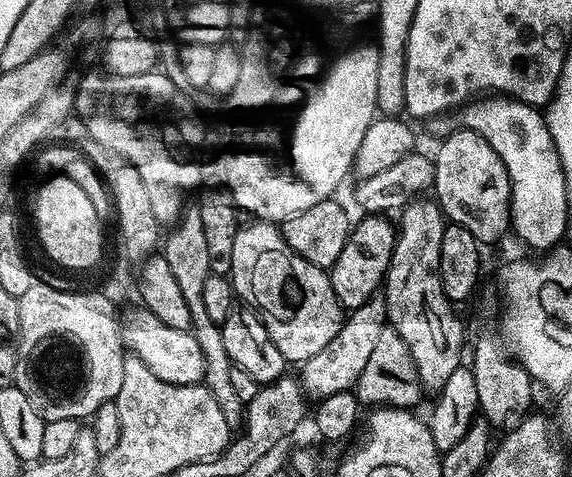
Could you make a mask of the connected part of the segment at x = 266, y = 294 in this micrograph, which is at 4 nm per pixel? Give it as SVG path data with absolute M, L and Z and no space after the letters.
M250 222L247 228L246 225L239 227L236 246L232 246L228 279L234 286L235 297L258 313L272 342L288 362L301 362L312 358L312 354L320 354L320 350L324 350L324 346L328 346L328 342L332 342L332 338L336 338L336 334L342 329L344 309L332 290L329 275L286 247L285 240L276 239L276 228L273 223Z

